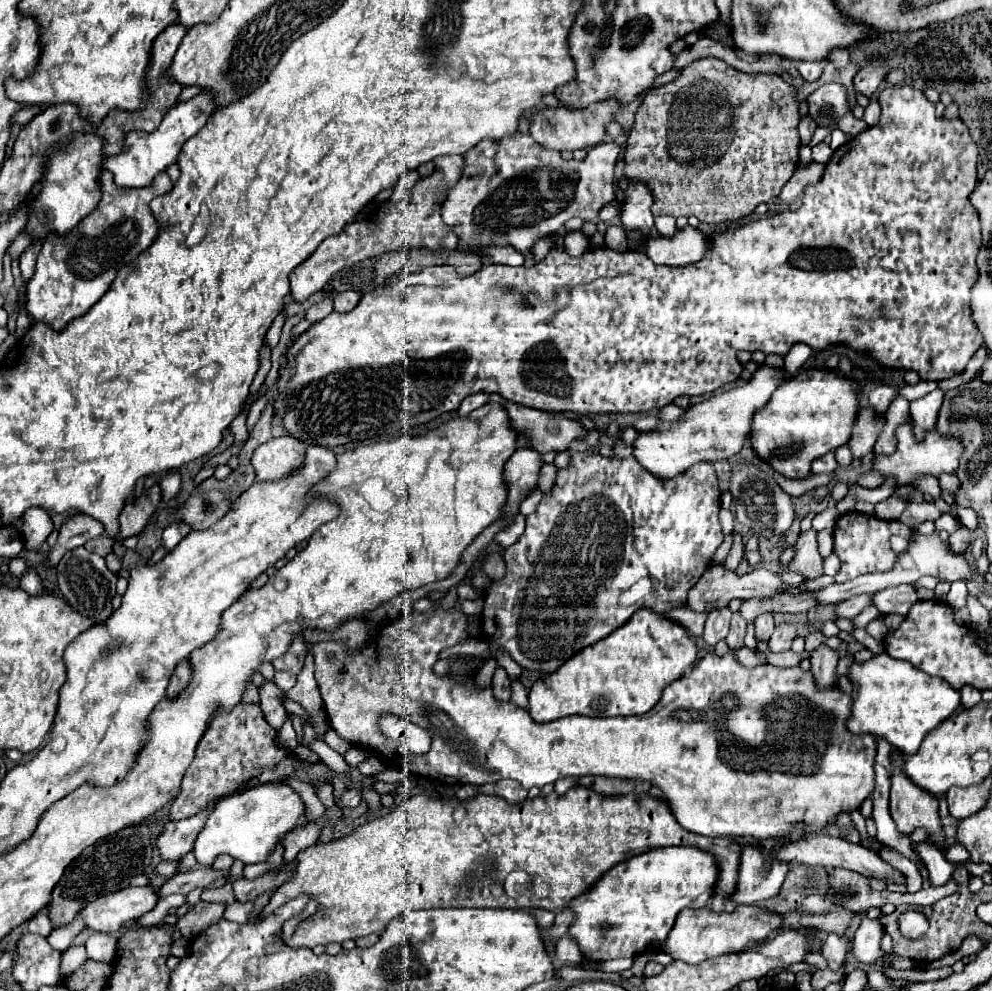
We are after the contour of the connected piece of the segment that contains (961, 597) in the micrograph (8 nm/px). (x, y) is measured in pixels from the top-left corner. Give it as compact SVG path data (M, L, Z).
M954 581L950 585L950 591L948 591L948 605L954 607L954 609L964 607L966 605L966 595L968 595L966 583L964 581Z

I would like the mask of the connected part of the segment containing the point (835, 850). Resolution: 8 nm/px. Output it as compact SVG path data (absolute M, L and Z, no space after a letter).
M810 833L810 835L806 835L806 839L800 839L798 843L792 843L792 845L786 845L784 849L780 849L776 853L776 857L780 861L786 861L786 863L800 861L800 863L806 863L806 865L812 865L812 867L824 867L826 871L832 871L836 867L844 867L844 869L858 871L864 877L874 877L874 879L880 879L880 881L892 881L892 883L902 883L902 885L906 883L904 873L900 873L896 867L886 863L878 853L872 853L870 849L866 849L858 843L850 843L850 841L834 837L834 835Z

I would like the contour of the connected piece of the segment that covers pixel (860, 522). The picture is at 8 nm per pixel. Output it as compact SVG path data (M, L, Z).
M858 511L842 515L834 527L834 553L838 553L842 561L842 569L836 575L836 581L842 583L842 581L848 581L860 575L868 575L868 573L890 571L898 559L896 551L890 547L892 535L902 535L908 539L912 535L912 529L900 521L884 521L872 515L866 517Z

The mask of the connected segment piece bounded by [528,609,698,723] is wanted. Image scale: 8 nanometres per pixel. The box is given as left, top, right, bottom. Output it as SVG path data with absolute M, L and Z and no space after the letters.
M640 609L606 639L584 647L574 659L562 663L554 675L538 679L528 693L528 713L536 723L568 715L618 717L648 713L660 701L664 687L680 679L686 667L694 665L696 653L694 637L680 623L656 611Z

